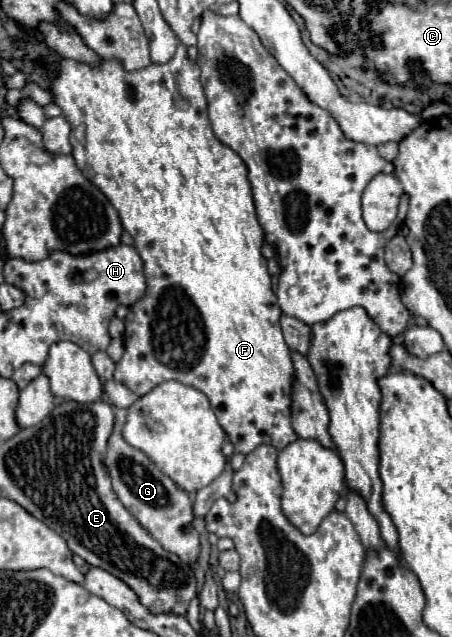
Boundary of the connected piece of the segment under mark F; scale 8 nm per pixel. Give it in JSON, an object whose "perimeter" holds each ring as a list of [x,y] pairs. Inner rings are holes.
{"perimeter":[[[179,45],[175,57],[167,61],[165,65],[151,63],[145,69],[125,71],[121,61],[117,59],[111,59],[111,61],[103,59],[101,65],[97,67],[89,67],[87,63],[79,63],[73,59],[59,59],[51,75],[53,75],[53,81],[51,81],[53,101],[61,107],[63,117],[71,125],[71,147],[73,147],[75,163],[81,169],[81,173],[85,173],[85,177],[93,181],[93,185],[97,185],[105,193],[105,197],[111,201],[111,205],[117,209],[123,229],[135,239],[135,247],[145,265],[147,293],[143,299],[139,299],[137,303],[129,307],[129,315],[125,317],[125,353],[115,367],[115,375],[113,375],[115,381],[121,381],[125,387],[133,389],[133,393],[141,397],[149,393],[153,387],[157,387],[159,383],[175,379],[207,395],[211,409],[217,415],[219,425],[223,427],[223,431],[229,435],[231,443],[235,445],[235,451],[247,455],[257,445],[263,445],[263,443],[273,443],[279,451],[285,449],[289,443],[297,439],[291,427],[291,385],[293,385],[291,351],[285,345],[285,339],[279,327],[281,309],[277,305],[275,293],[271,291],[271,275],[267,271],[267,261],[261,255],[263,231],[261,231],[261,225],[257,223],[251,185],[247,181],[247,167],[233,149],[217,141],[217,137],[213,135],[211,121],[207,117],[207,97],[199,81],[199,75],[201,75],[199,65],[187,57],[187,47]]]}

